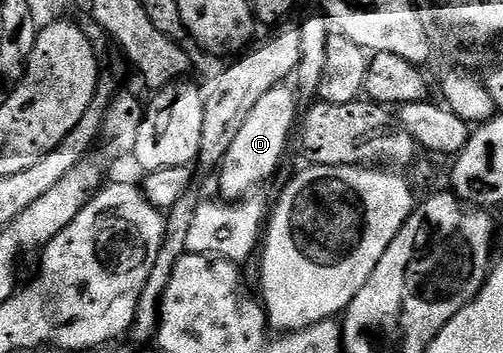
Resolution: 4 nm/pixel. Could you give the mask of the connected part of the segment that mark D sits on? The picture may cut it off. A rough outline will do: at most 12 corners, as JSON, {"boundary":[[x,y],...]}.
{"boundary":[[292,85],[271,88],[219,167],[219,194],[240,202],[285,158],[299,122]]}

